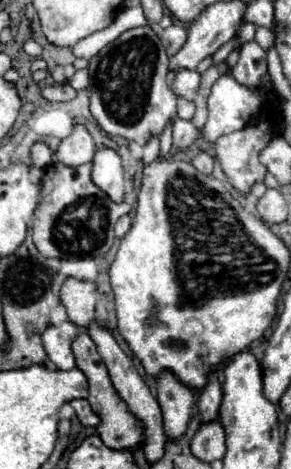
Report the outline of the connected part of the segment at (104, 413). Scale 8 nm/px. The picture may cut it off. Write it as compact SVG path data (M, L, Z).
M78 336L72 344L74 356L76 356L76 366L86 374L88 382L90 382L90 396L88 402L94 410L94 414L100 418L100 424L96 426L96 434L100 436L100 440L112 448L112 450L134 450L138 446L144 444L144 426L140 420L134 418L134 414L130 414L128 406L124 404L124 400L118 396L118 392L112 386L112 380L108 376L108 370L96 350L96 344L92 342L92 338L86 336Z

